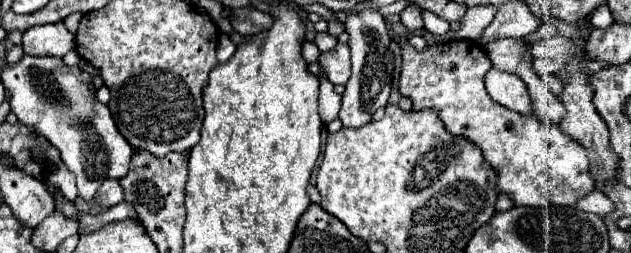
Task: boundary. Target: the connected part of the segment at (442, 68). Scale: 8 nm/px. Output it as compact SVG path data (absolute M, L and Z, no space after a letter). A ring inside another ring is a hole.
M396 36L402 48L402 70L398 80L400 96L412 100L414 110L436 108L444 128L474 142L488 164L498 172L496 188L514 200L514 206L574 206L590 194L594 178L590 176L590 160L586 148L560 130L540 122L536 116L518 116L490 100L484 88L484 76L492 68L490 58L478 42L448 40L416 50L404 36Z

